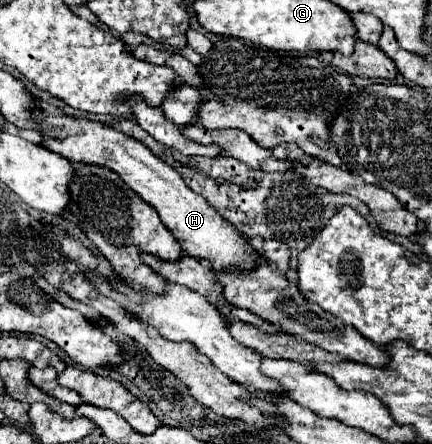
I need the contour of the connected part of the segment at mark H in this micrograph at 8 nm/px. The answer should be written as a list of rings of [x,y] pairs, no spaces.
[[[31,109],[33,121],[37,121],[39,131],[45,135],[43,147],[47,147],[53,153],[63,155],[69,161],[85,161],[109,167],[111,171],[119,173],[121,179],[155,211],[159,213],[161,221],[171,229],[175,239],[179,241],[181,249],[187,255],[197,255],[201,259],[209,259],[213,263],[213,269],[225,269],[225,265],[237,265],[237,267],[251,267],[255,263],[257,251],[245,241],[245,237],[223,217],[217,215],[217,211],[197,193],[193,193],[183,177],[173,171],[169,165],[165,165],[159,157],[155,157],[141,141],[131,139],[129,135],[89,119],[79,119],[71,115],[55,115],[45,109]]]

